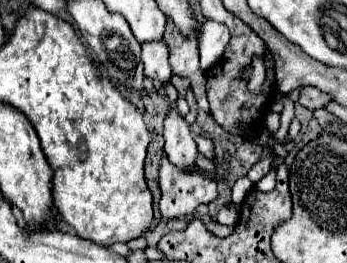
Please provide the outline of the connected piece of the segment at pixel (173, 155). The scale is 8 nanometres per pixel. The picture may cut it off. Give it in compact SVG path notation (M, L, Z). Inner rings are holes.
M168 85L166 91L168 91L168 97L170 97L172 105L170 105L168 117L164 121L164 139L166 139L164 151L166 151L168 161L172 165L176 165L180 171L190 171L190 169L196 167L198 149L196 149L196 143L190 135L188 123L176 111L176 103L174 103L176 95L178 95L176 89L172 85Z

